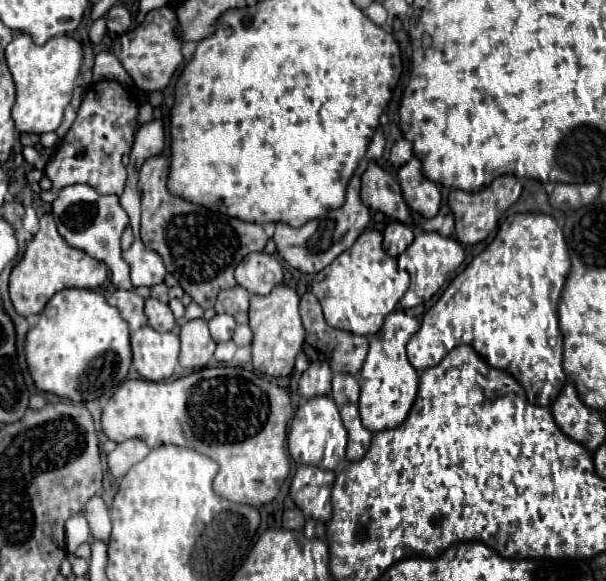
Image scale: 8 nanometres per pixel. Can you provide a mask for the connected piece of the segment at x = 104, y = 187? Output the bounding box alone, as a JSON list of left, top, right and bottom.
[44,80,138,196]

